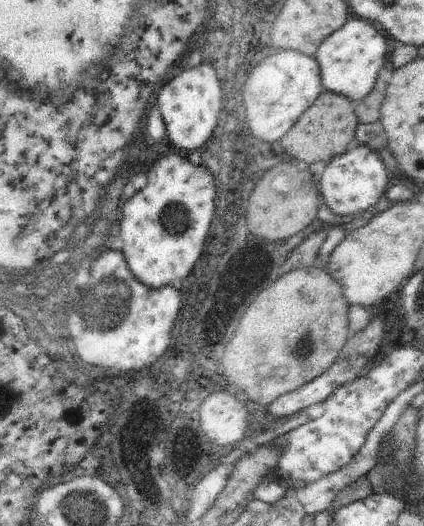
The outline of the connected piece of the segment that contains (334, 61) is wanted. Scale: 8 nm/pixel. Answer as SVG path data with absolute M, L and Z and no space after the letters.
M351 17L334 33L331 33L317 49L317 59L324 92L337 93L349 97L355 103L364 99L376 83L378 71L386 63L388 38L379 27L368 20Z

